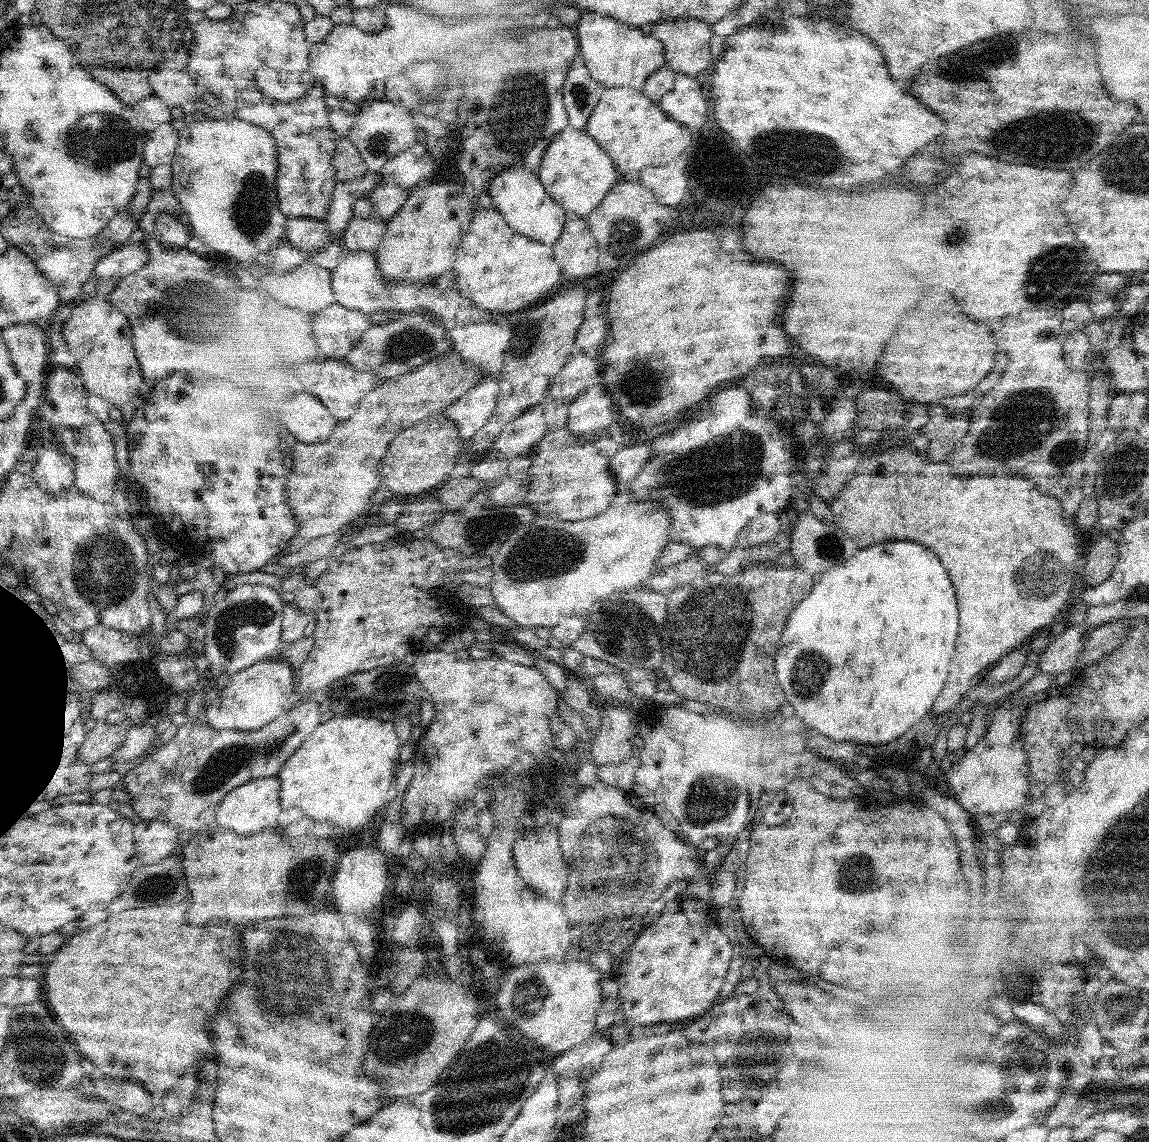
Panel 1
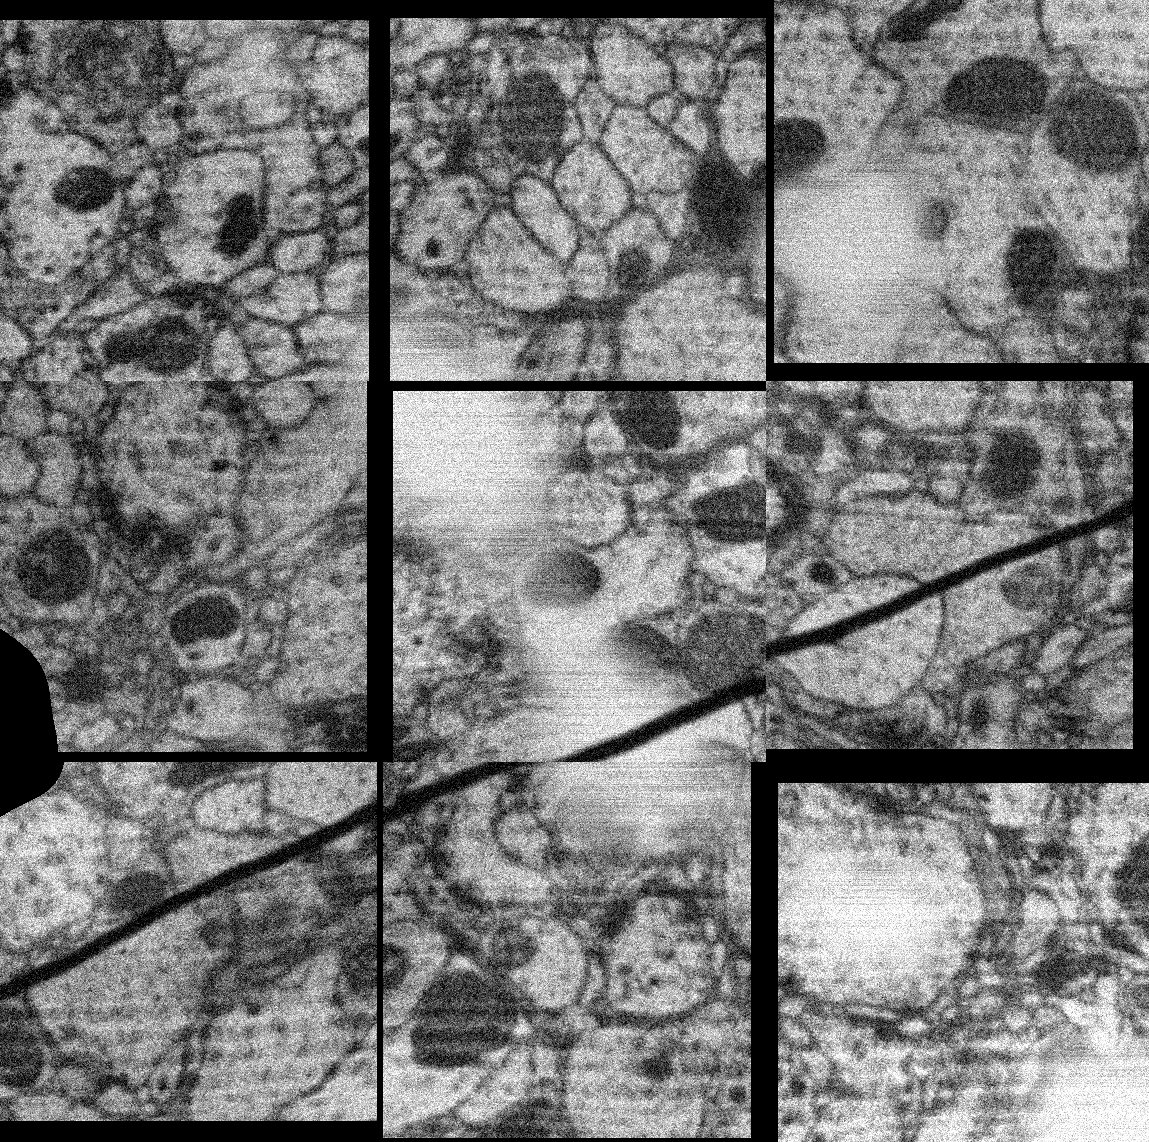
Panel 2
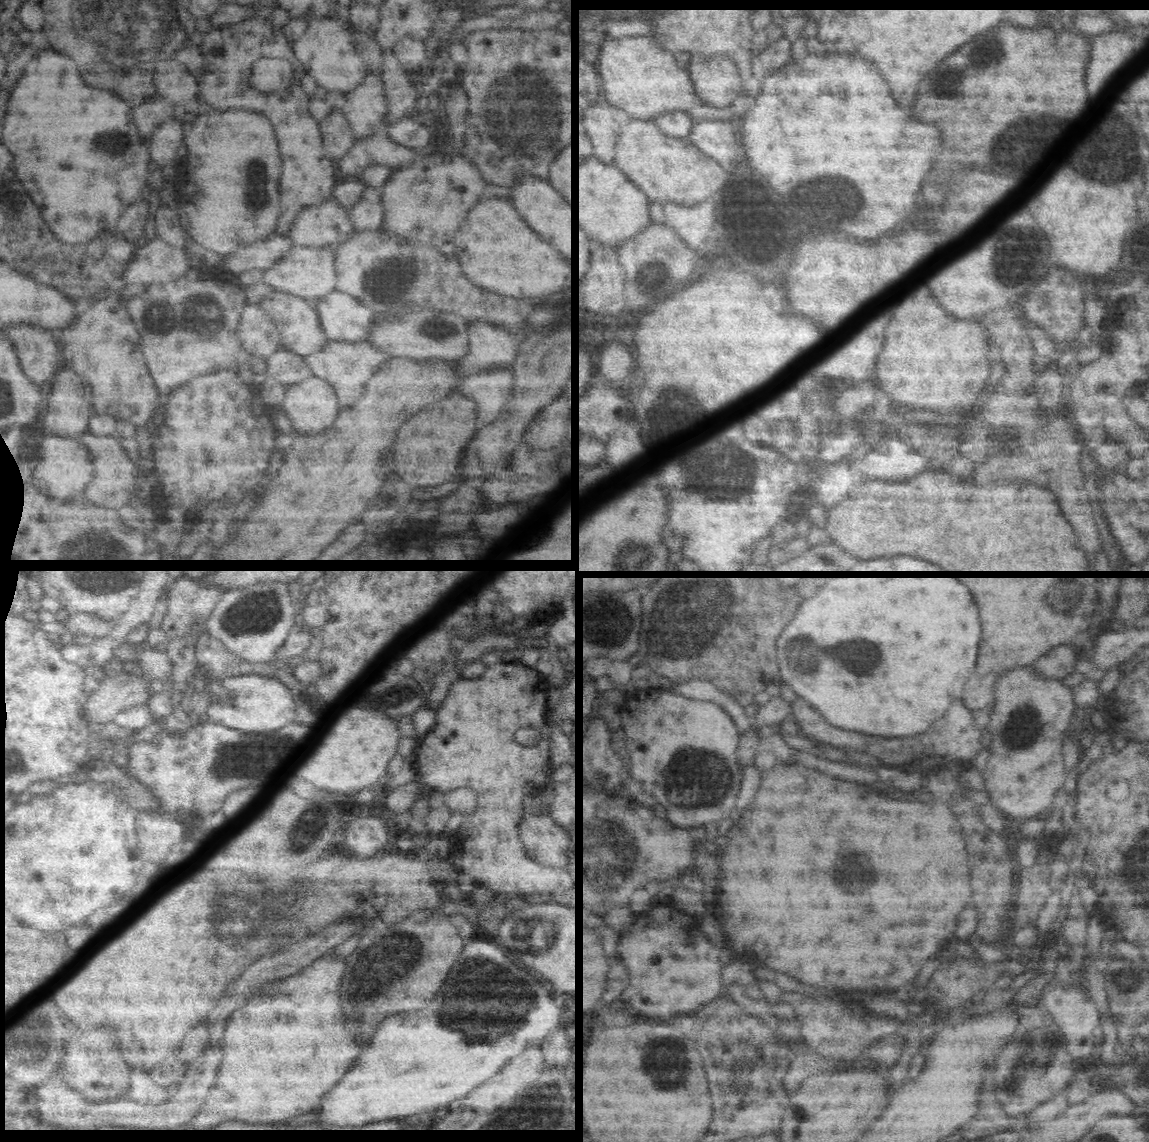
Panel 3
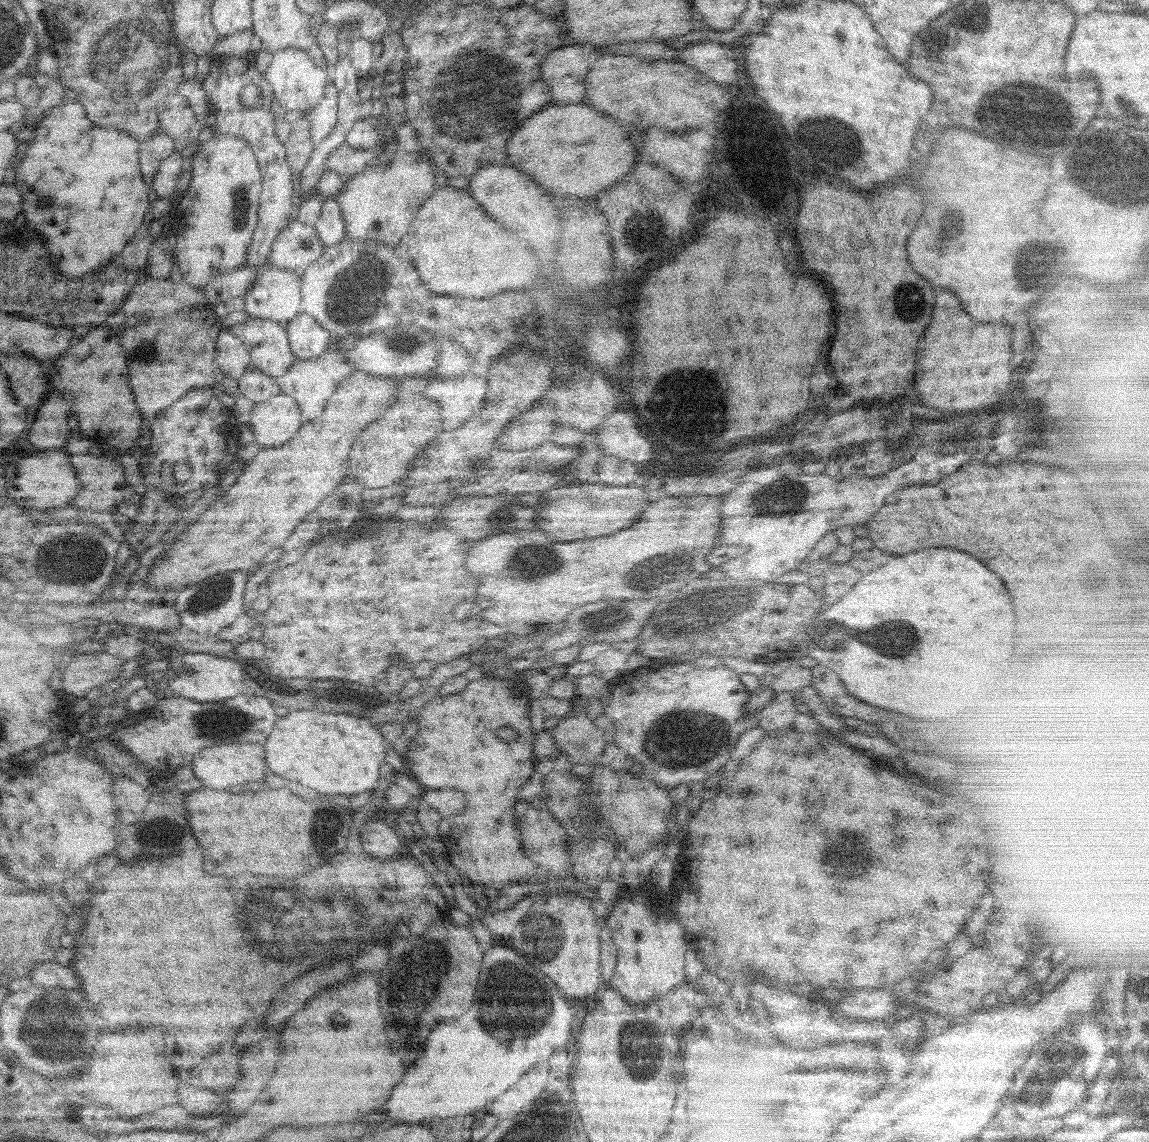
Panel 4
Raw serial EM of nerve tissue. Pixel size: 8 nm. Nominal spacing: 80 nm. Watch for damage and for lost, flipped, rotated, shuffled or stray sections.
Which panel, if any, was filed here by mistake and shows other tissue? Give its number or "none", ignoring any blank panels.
none

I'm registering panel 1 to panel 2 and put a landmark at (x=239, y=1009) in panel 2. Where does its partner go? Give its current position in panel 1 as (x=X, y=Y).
(x=258, y=1048)

